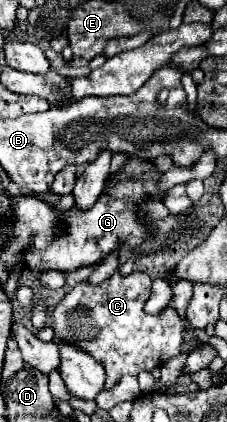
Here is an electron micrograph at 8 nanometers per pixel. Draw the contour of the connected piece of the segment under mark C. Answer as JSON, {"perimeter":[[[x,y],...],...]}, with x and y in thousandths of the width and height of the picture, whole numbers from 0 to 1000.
{"perimeter":[[[511,640],[441,673],[352,668],[229,735],[220,777],[238,782],[238,806],[317,815],[414,844],[467,872],[467,919],[493,919],[546,886],[599,891],[626,877],[661,882],[802,839],[811,773],[775,735],[731,730],[696,749],[634,739],[661,678],[670,664],[634,645],[537,654]]]}

